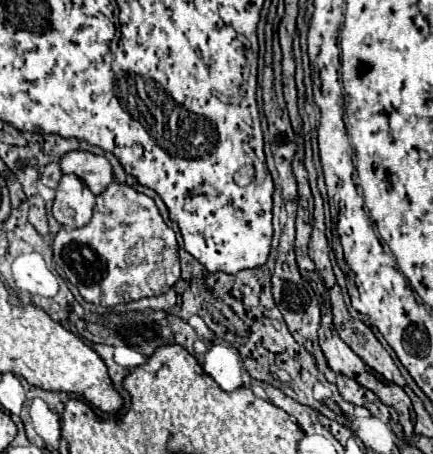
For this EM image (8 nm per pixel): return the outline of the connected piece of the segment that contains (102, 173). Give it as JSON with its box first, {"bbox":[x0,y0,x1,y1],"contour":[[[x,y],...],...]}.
{"bbox":[60,151,114,195],"contour":[[[70,151],[60,159],[62,173],[78,175],[94,195],[100,195],[110,183],[114,183],[114,171],[104,155],[86,151]]]}

